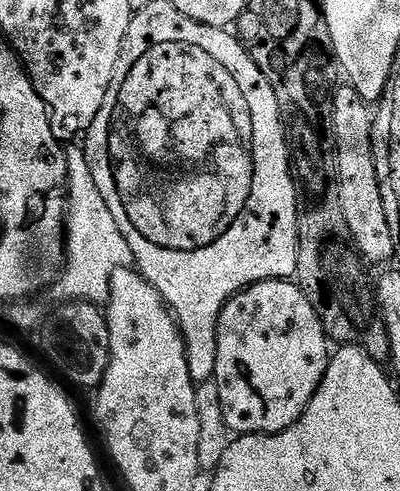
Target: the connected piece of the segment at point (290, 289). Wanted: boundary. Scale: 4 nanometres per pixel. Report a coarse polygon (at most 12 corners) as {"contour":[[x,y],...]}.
{"contour":[[277,278],[232,296],[215,374],[230,433],[290,428],[331,355]]}

